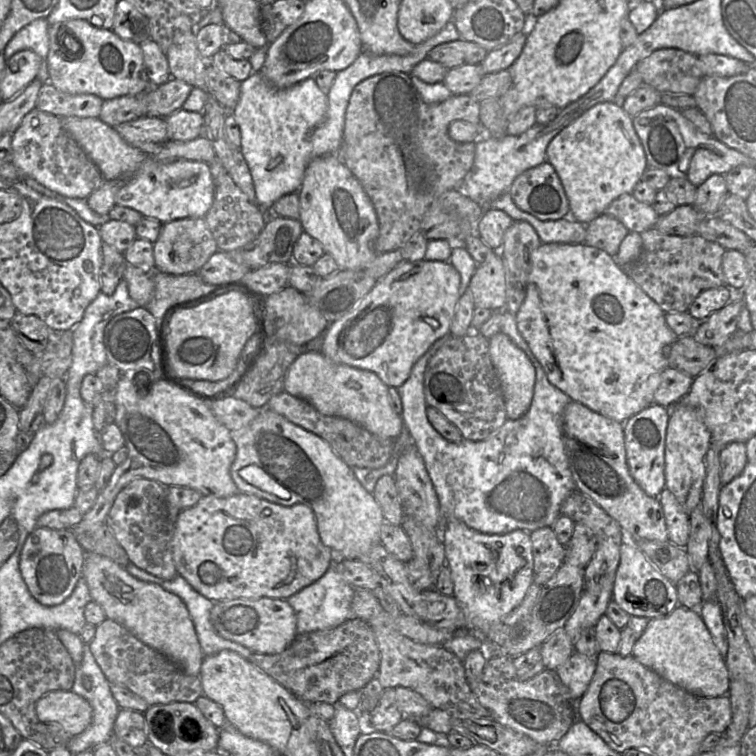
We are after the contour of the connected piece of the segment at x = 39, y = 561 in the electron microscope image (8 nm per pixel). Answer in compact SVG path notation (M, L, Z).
M37 526L26 538L19 560L20 573L33 598L44 606L63 603L82 577L85 554L71 530Z

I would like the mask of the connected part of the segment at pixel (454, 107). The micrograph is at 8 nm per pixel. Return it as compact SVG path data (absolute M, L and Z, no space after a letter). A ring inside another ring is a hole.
M399 71L383 72L354 87L345 112L342 143L336 155L360 182L374 207L379 225L374 248L378 254L402 249L420 231L422 219L433 202L447 191L460 190L474 163L476 143L453 141L448 127L456 120L480 124L480 103L467 94L452 95L443 102L427 104L411 76Z

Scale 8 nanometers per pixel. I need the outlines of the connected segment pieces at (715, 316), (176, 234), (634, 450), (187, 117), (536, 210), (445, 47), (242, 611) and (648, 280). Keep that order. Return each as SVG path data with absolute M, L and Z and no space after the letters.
M730 289L730 301L720 310L699 321L693 338L708 347L722 347L736 332L740 312L744 306L742 289Z
M184 218L163 224L154 243L155 271L173 274L197 274L218 251L216 241L203 218Z
M651 404L623 423L628 470L638 486L650 497L658 498L665 488L664 452L670 409Z
M181 108L163 118L167 123L169 140L189 141L198 138L204 132L202 112L186 111Z
M548 161L519 175L509 193L521 210L541 221L560 220L570 216L563 185Z
M456 40L433 48L428 58L452 69L464 65L481 64L489 52L474 42Z
M235 599L215 602L210 620L219 636L256 654L279 654L298 634L296 614L288 601L283 599Z
M650 228L640 233L642 250L639 257L622 268L626 274L665 312L687 312L694 299L705 290L725 286L722 256L725 249L700 235L677 236Z

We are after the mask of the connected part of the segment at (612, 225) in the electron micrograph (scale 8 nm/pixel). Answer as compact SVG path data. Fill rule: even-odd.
M601 214L586 226L584 244L601 249L610 256L616 256L619 246L629 230L616 218Z

